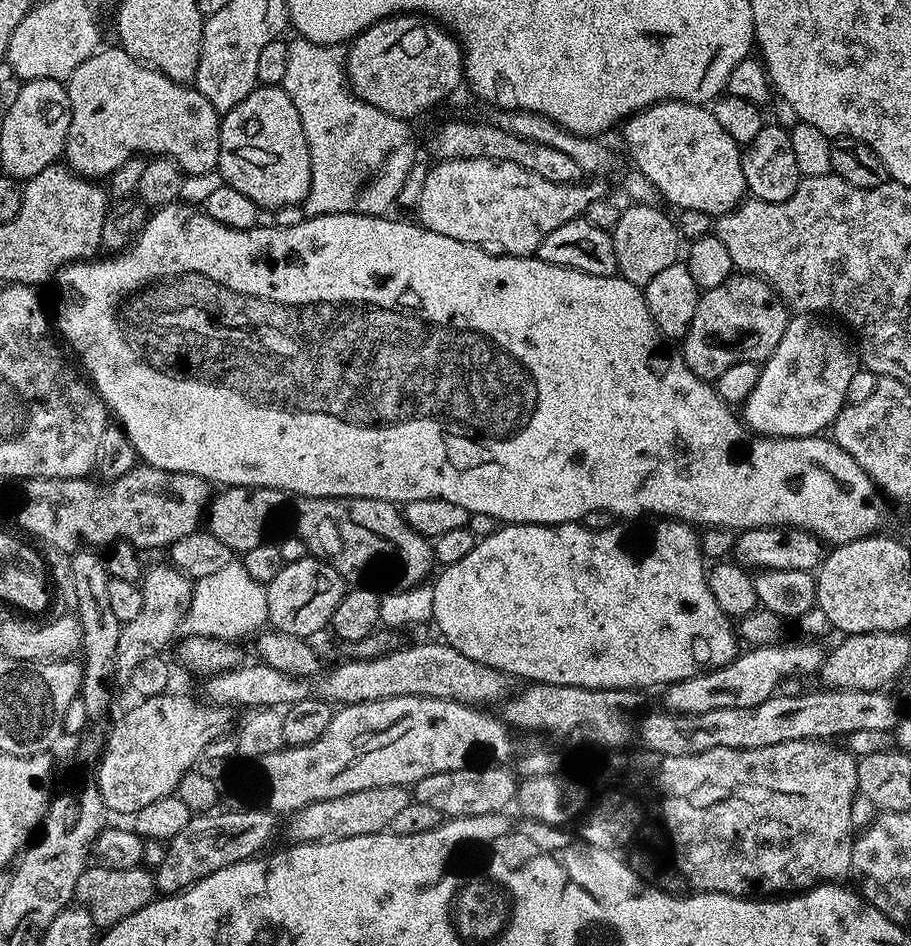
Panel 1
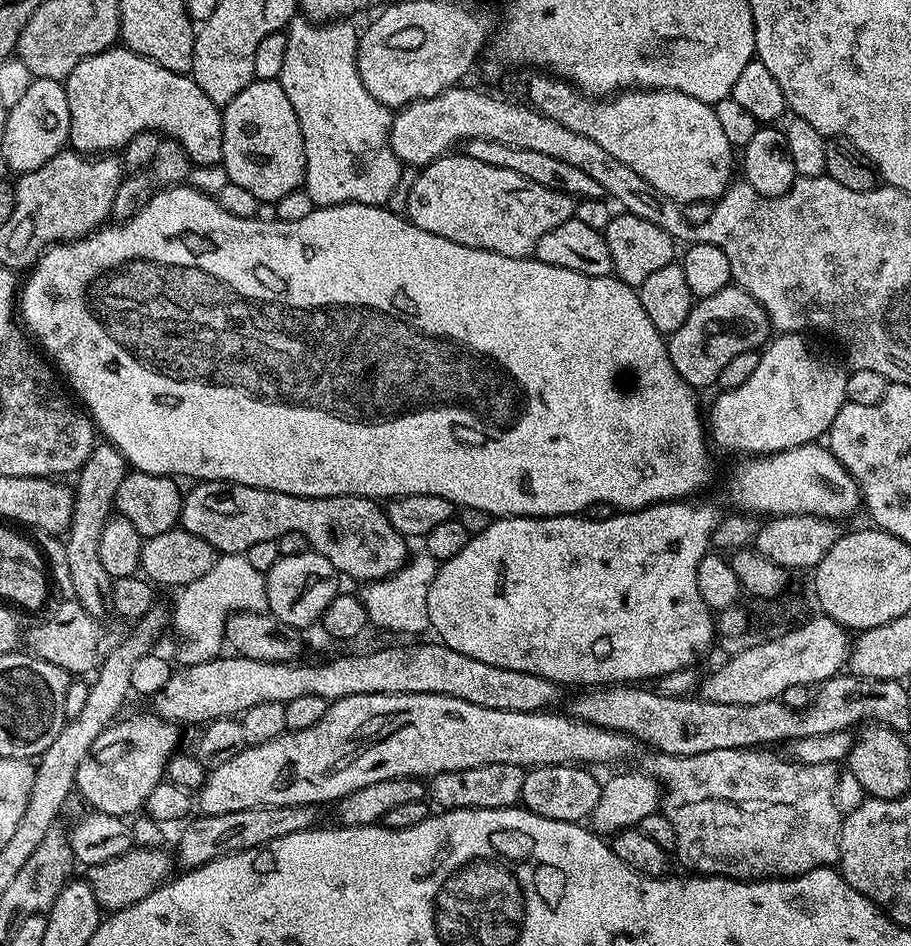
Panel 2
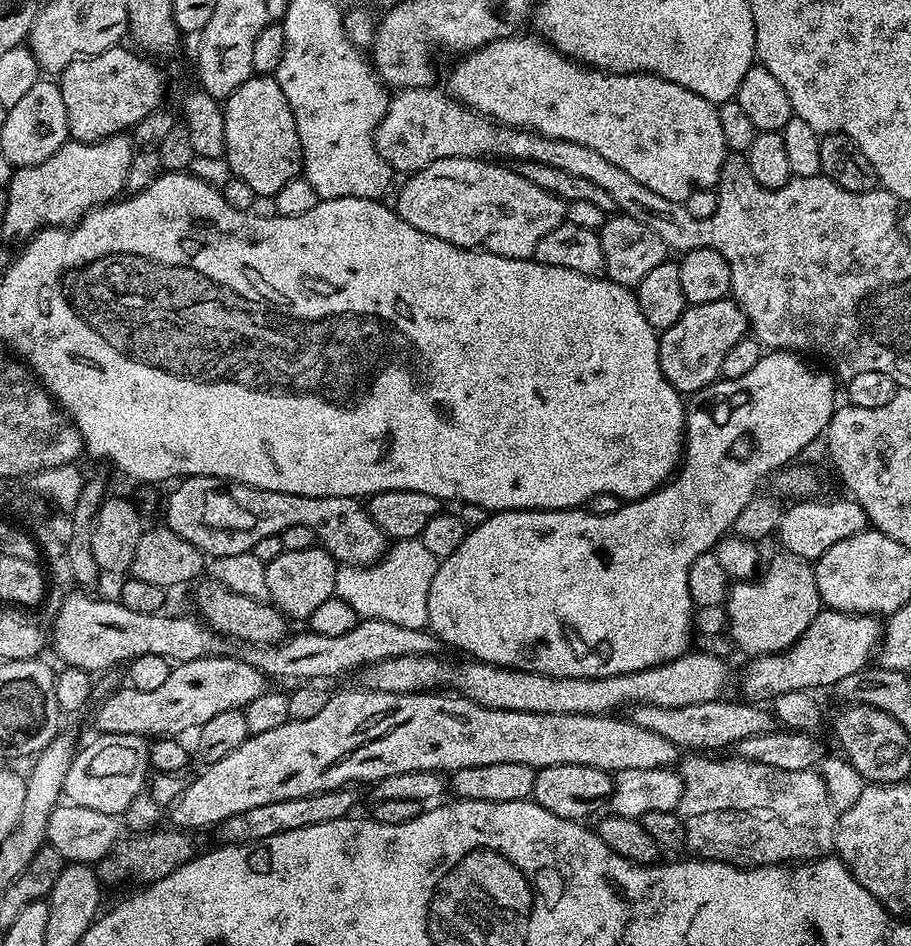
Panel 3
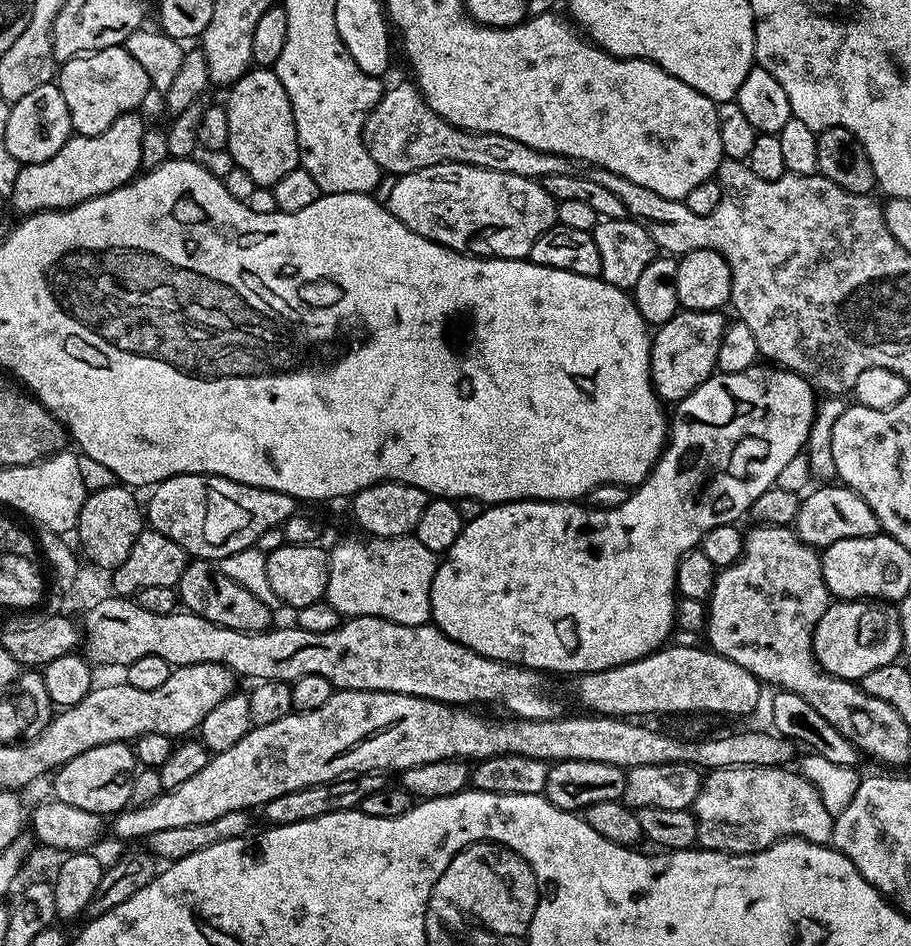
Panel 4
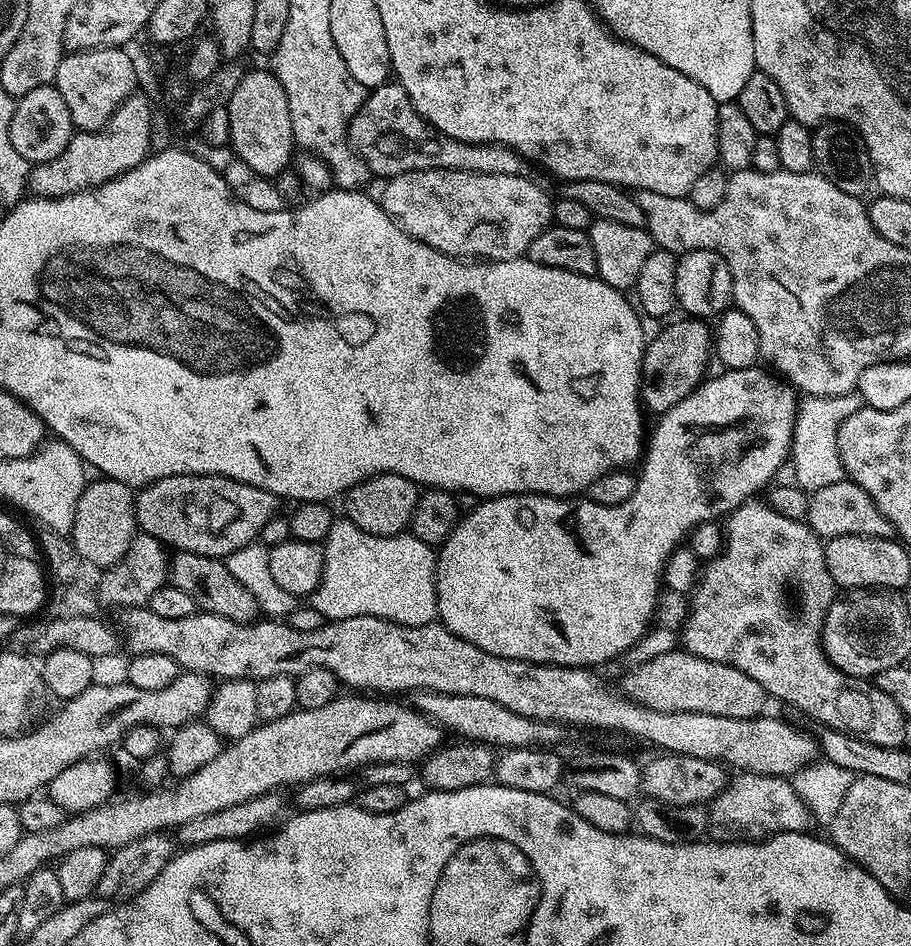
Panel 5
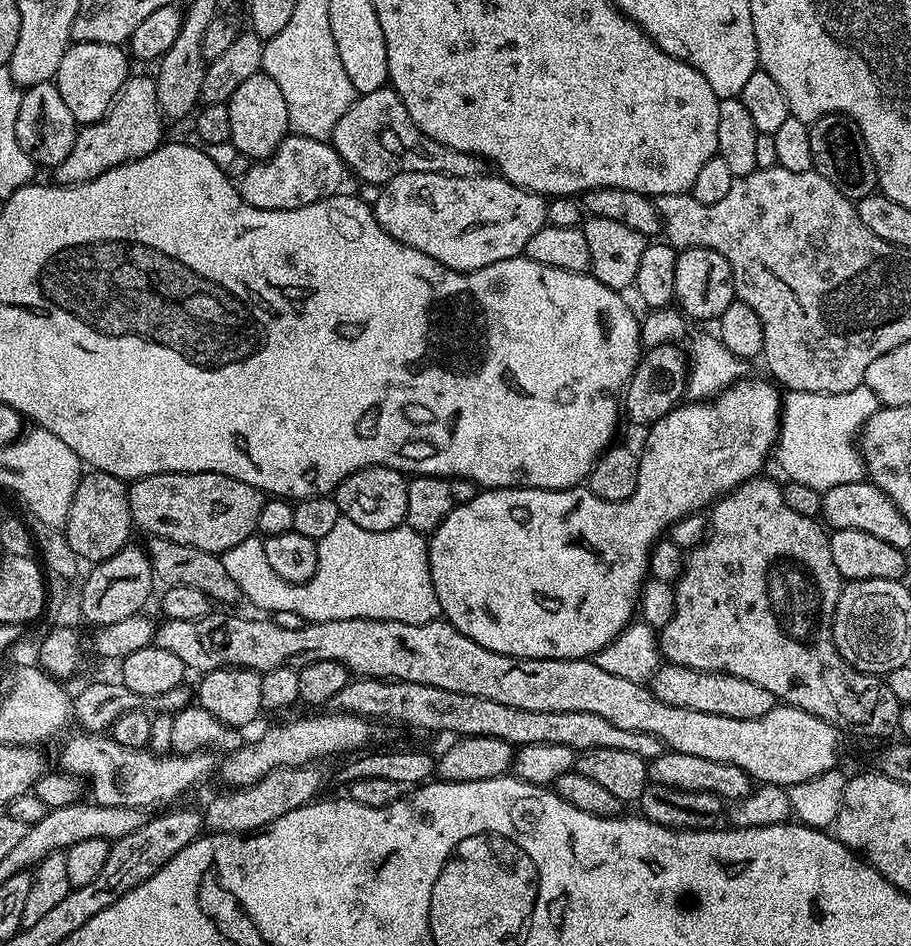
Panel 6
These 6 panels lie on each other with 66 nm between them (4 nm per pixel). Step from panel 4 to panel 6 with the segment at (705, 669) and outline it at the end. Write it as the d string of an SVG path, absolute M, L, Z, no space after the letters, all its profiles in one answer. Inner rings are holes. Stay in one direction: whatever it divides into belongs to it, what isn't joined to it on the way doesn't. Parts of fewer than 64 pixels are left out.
M661 663L651 678L652 693L670 706L682 706L686 710L702 710L702 714L718 714L726 718L762 718L777 707L778 701L770 690L758 686L758 682L746 682L729 672L703 672L686 666Z

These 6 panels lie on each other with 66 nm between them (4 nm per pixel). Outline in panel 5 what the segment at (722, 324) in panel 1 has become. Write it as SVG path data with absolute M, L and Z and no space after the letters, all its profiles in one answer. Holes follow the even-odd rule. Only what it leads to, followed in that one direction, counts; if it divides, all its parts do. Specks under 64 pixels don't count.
M673 319L656 337L647 341L640 371L640 402L649 413L662 414L670 406L678 406L705 379L708 356L714 352L714 336L703 319Z

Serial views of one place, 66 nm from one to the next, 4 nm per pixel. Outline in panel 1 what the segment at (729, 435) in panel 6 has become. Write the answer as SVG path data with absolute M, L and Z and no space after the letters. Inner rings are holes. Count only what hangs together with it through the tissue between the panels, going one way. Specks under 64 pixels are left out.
M816 314L793 315L786 326L786 334L782 334L782 342L778 342L774 354L770 354L770 358L764 361L758 378L758 386L754 386L754 390L750 390L750 396L744 400L742 405L742 419L753 433L765 436L819 436L825 430L831 429L832 423L836 421L836 416L844 409L850 390L850 378L854 378L854 374L858 370L858 356L853 345L851 348L830 325L823 324L820 320L823 319ZM656 518L645 528L625 526L617 522L610 529L590 530L577 522L574 524L504 524L494 534L477 539L474 550L466 554L458 562L439 569L432 589L434 590L434 610L432 620L441 632L443 643L454 646L466 658L474 658L474 662L482 662L494 670L502 670L524 682L537 684L557 684L558 686L578 686L579 688L630 688L633 690L659 689L695 676L701 670L720 668L726 662L724 652L731 653L733 621L714 602L714 594L710 594L706 557L700 548L700 537L697 529L682 520Z

